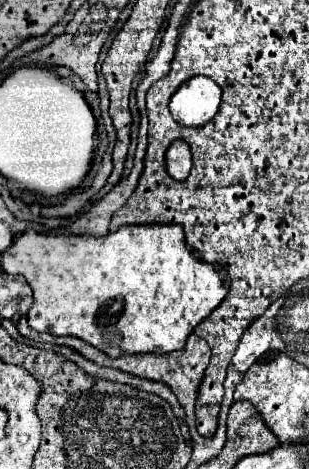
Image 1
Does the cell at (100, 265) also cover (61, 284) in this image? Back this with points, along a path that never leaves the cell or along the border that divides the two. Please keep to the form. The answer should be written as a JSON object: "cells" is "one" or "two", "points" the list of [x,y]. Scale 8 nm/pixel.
{"cells":"one","points":[[83,283]]}

